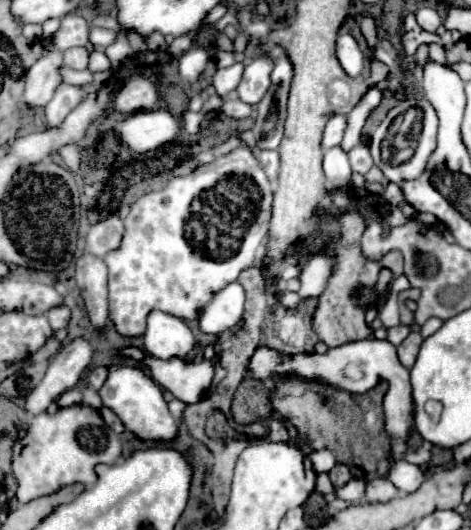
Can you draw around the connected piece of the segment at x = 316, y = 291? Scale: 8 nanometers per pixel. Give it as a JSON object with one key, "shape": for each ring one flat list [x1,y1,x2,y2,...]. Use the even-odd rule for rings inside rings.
{"shape":[[319,253,319,255,313,255,299,279,301,279,301,289,299,289,299,297,301,299,309,299,309,297,319,297,323,291,325,291,325,285,329,281,329,277,333,275,333,257,327,255,327,253]]}

